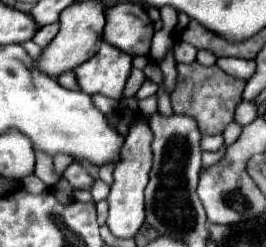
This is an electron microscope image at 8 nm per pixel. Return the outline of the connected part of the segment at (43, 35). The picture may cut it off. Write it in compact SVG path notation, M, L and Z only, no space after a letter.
M55 22L55 24L47 24L47 26L39 28L39 30L37 30L37 34L33 36L33 42L35 42L37 46L45 48L45 46L55 38L57 30L59 30L59 24L57 24L57 22Z

